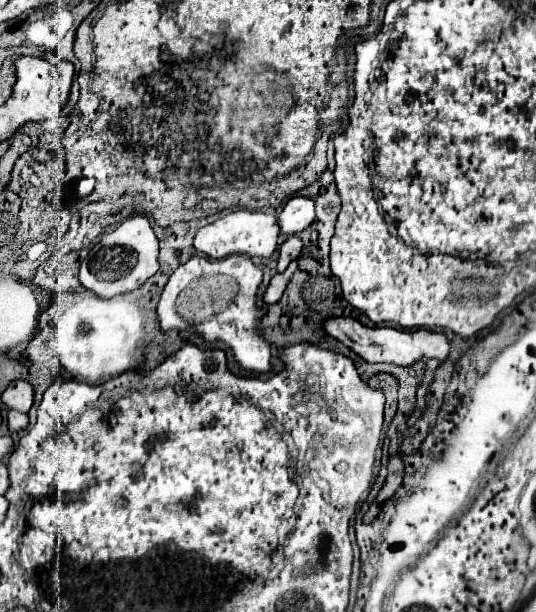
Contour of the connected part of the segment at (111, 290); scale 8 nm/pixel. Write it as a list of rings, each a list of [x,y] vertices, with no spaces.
[[[144,215],[126,219],[112,233],[102,237],[80,265],[80,283],[96,295],[110,299],[144,285],[158,271],[158,239]]]

